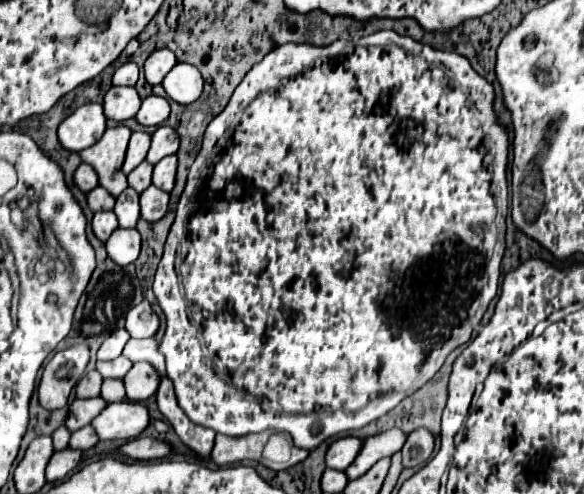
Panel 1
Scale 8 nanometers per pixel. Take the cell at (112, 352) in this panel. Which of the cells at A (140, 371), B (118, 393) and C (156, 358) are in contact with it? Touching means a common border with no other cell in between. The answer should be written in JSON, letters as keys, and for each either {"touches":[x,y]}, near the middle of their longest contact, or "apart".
{"A":"apart","B":"apart","C":{"touches":[124,345]}}

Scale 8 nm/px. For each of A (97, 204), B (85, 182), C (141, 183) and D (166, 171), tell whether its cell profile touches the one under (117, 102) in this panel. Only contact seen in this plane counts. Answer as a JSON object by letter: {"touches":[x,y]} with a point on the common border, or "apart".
{"A":"apart","B":"apart","C":"apart","D":"apart"}

